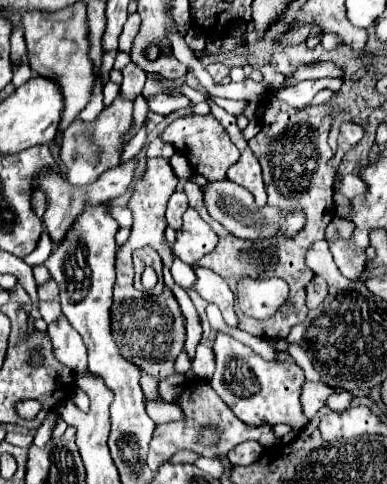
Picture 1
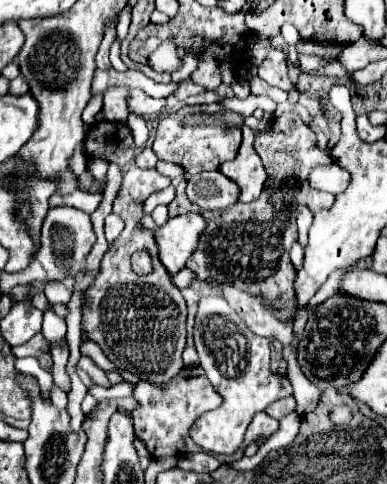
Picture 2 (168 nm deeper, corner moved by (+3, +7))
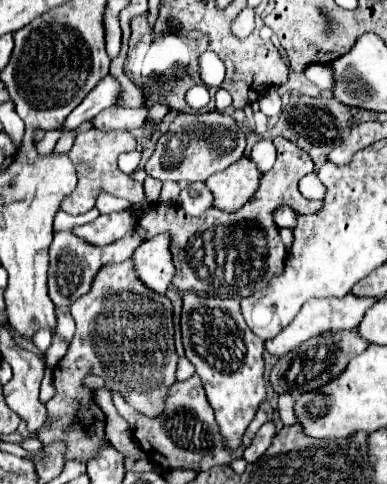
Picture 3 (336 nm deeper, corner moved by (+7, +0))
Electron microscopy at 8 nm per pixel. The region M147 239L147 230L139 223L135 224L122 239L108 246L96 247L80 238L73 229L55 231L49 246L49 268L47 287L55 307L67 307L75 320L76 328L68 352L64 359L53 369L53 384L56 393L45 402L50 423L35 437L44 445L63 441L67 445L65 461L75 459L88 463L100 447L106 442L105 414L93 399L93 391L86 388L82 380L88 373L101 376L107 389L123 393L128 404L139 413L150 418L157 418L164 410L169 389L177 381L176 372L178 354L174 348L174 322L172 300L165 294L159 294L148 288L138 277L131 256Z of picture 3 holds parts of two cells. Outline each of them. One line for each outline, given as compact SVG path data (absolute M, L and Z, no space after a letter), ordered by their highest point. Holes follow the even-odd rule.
M139 223L135 224L122 239L108 246L96 247L80 238L73 229L55 231L49 246L49 268L47 270L47 287L55 307L70 307L75 300L90 291L94 276L101 266L120 263L131 259L132 254L147 239L147 230Z
M132 260L120 263L109 263L100 267L93 278L90 291L68 307L75 320L76 328L68 352L64 359L53 369L53 384L56 393L53 398L45 402L50 423L47 428L38 432L35 437L44 445L63 441L67 445L65 461L75 459L88 463L100 447L106 442L105 414L93 399L93 391L86 388L82 380L88 373L101 376L107 384L107 389L115 389L123 393L128 404L139 413L150 418L157 418L164 410L169 389L177 381L176 372L178 354L174 348L174 322L172 300L165 294L159 294L148 288L138 277L135 264Z

